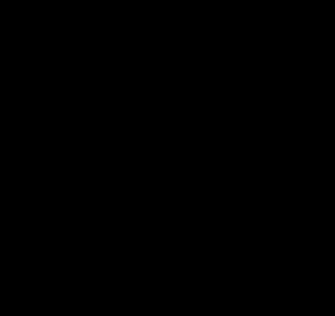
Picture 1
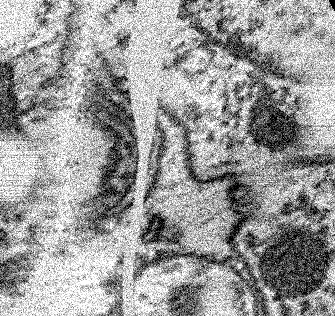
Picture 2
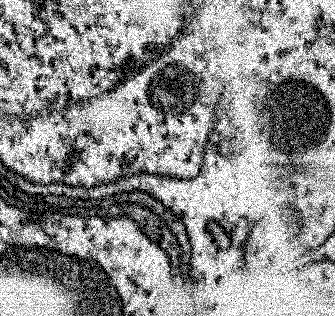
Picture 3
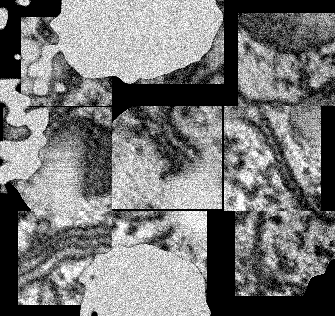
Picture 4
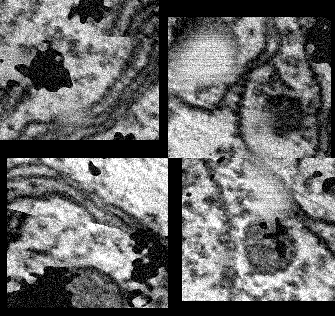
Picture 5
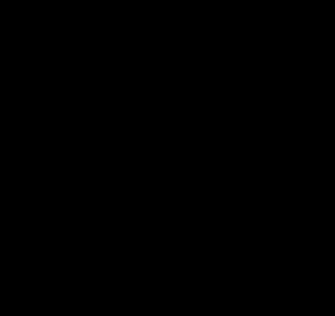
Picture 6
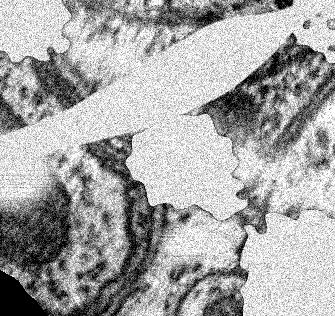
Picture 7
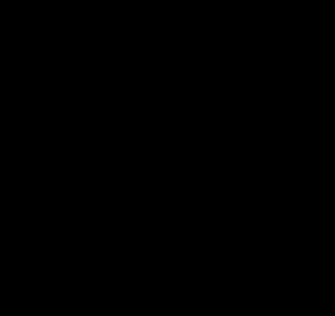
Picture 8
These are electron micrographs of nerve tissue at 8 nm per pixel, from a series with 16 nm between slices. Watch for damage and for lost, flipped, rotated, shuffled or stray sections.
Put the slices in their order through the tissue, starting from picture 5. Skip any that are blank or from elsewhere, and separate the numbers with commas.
5, 7, 2, 3, 4

